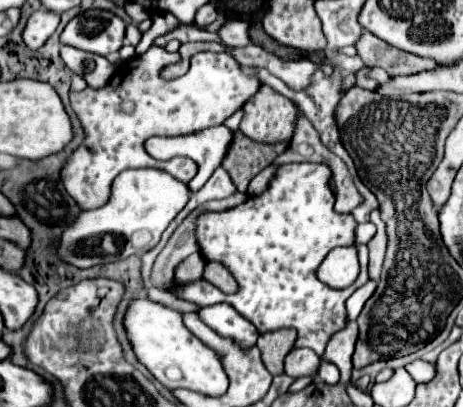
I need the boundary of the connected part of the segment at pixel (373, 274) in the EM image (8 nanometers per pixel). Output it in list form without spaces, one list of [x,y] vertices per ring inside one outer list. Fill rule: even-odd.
[[[379,209],[370,213],[370,222],[376,225],[376,237],[372,237],[367,244],[369,250],[368,269],[370,269],[370,279],[376,281],[380,277],[387,245],[386,225],[380,219]]]

